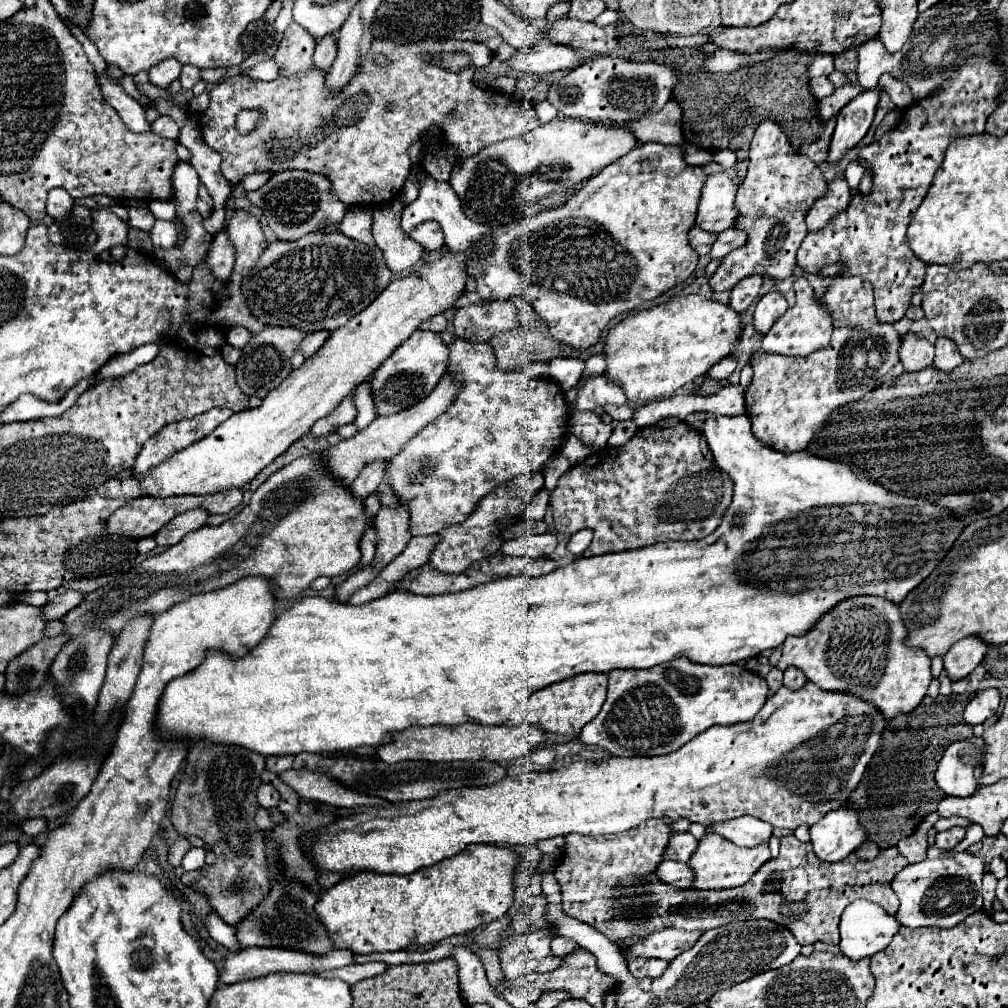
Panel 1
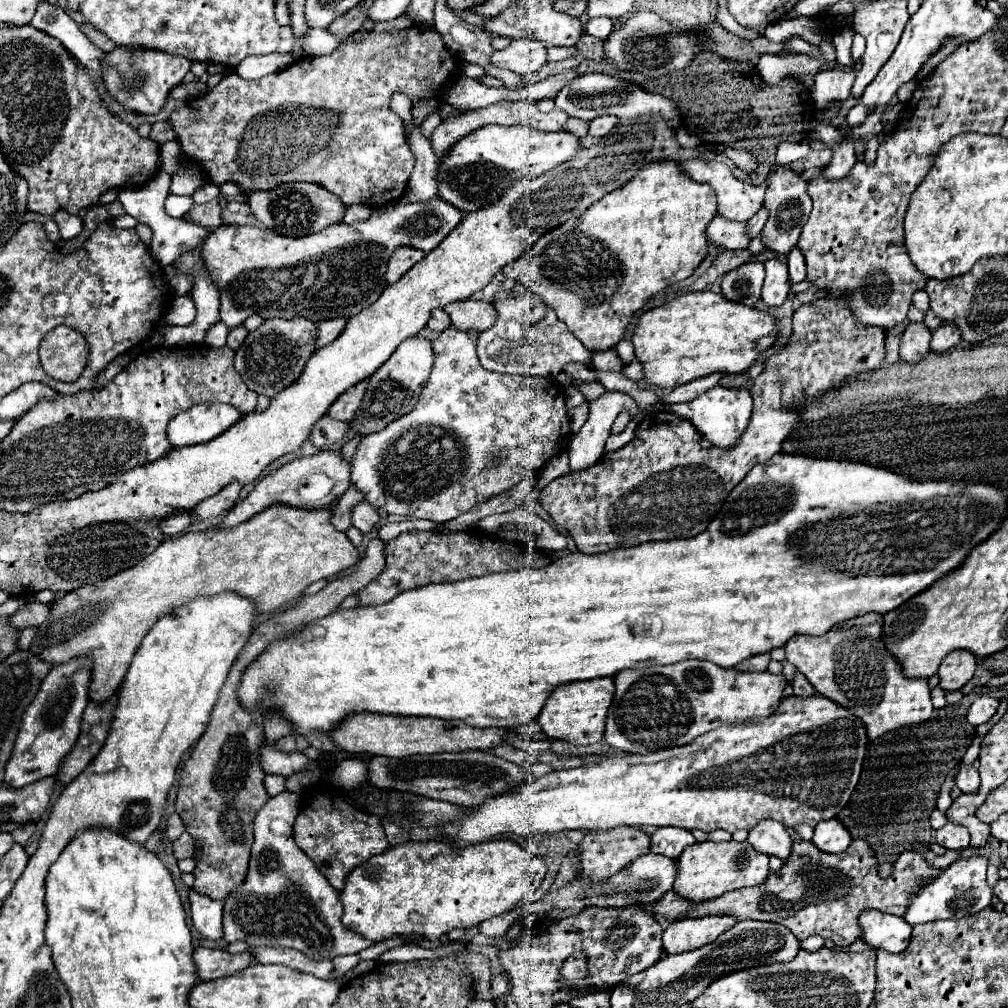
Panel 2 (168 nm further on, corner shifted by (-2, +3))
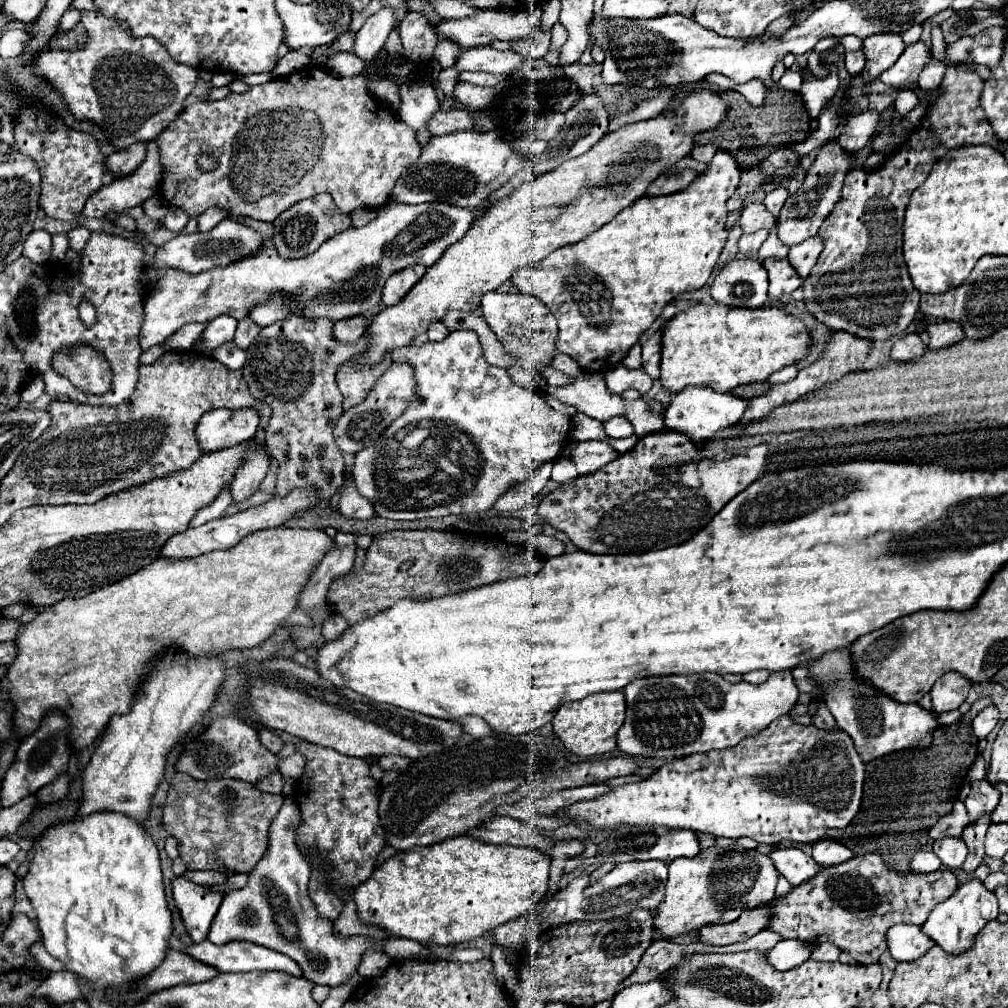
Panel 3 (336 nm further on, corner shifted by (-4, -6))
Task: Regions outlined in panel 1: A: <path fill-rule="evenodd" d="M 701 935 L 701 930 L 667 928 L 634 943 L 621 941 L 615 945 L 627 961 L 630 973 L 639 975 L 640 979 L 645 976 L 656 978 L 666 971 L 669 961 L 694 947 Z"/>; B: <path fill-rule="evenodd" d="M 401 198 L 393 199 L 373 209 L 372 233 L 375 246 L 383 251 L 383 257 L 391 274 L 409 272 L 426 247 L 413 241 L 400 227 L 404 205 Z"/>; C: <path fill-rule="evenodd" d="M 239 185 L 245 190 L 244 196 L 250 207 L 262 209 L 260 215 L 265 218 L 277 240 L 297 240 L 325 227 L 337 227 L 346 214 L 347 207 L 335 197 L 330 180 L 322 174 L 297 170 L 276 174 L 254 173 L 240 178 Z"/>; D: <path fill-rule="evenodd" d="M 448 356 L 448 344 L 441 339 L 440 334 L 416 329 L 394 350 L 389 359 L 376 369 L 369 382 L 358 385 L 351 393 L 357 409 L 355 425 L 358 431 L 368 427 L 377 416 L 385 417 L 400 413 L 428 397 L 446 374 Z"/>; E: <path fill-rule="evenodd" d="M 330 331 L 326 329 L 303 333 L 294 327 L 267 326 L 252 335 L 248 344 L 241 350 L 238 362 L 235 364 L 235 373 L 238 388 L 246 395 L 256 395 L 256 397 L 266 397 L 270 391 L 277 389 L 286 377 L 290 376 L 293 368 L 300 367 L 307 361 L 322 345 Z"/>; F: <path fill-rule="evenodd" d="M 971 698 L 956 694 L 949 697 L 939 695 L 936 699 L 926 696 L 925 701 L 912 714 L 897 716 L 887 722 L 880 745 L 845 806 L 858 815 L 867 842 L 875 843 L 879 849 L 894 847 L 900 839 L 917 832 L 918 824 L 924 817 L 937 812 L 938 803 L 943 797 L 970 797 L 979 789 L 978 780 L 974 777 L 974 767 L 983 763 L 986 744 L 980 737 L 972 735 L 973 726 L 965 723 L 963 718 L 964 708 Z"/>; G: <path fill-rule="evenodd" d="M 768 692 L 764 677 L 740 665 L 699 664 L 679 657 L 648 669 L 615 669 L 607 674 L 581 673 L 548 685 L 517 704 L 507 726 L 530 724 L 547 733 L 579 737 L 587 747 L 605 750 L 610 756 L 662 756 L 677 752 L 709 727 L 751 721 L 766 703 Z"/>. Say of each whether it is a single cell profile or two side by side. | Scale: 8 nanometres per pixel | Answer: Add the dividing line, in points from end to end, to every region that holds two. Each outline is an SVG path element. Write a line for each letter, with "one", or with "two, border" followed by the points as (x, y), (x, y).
A: two, border (630, 943), (626, 948), (628, 953), (635, 956), (662, 958), (667, 962)
B: one
C: two, border (271, 174), (258, 188), (245, 192)
D: two, border (369, 382), (370, 397), (376, 416)
E: two, border (305, 333), (303, 339), (291, 355), (290, 363), (292, 368)
F: two, border (972, 737), (956, 740), (937, 762), (934, 780), (946, 796)
G: two, border (607, 674), (606, 698), (597, 715), (581, 729), (578, 736)

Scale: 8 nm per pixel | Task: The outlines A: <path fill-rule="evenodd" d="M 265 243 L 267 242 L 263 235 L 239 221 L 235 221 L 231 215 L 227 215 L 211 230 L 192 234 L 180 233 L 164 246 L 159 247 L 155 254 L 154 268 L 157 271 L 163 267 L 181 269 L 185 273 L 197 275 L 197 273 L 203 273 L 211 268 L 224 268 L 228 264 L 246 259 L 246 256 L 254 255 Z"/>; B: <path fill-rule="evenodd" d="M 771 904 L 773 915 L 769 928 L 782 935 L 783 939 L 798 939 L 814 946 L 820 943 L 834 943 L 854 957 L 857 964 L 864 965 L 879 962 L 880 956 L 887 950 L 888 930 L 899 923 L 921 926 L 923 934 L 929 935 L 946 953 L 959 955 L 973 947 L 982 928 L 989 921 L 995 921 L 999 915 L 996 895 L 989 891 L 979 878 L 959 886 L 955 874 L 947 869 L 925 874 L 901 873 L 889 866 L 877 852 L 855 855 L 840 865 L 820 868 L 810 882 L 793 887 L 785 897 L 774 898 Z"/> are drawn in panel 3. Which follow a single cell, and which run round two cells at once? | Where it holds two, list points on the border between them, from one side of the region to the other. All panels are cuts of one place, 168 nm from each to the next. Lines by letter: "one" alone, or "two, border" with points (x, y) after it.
A: one
B: two, border (958, 885), (953, 893), (940, 902), (920, 925)

